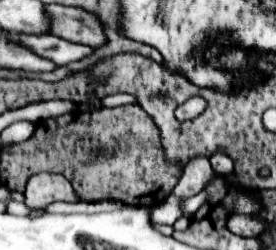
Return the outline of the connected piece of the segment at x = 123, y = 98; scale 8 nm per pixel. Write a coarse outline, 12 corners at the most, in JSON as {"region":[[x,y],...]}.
{"region":[[130,94],[108,95],[102,106],[108,108],[138,103]]}

